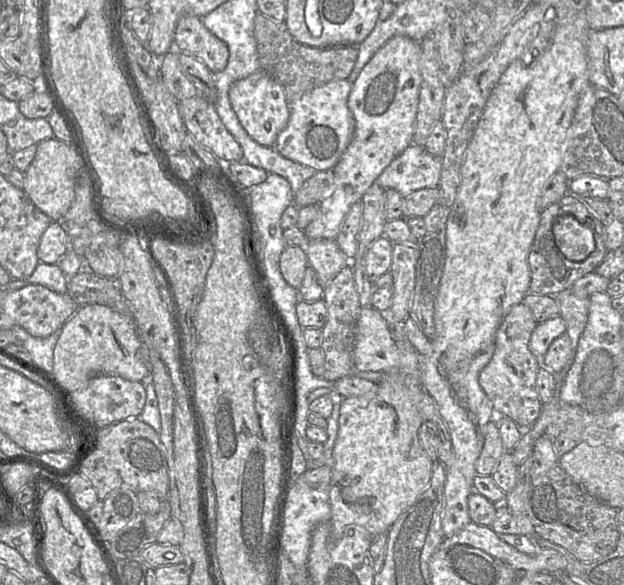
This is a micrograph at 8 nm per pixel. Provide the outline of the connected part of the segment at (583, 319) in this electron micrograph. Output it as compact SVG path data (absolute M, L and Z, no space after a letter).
M571 288L559 292L555 297L560 308L559 316L566 323L566 334L571 338L573 358L578 341L587 324L590 297L580 298L573 293Z

